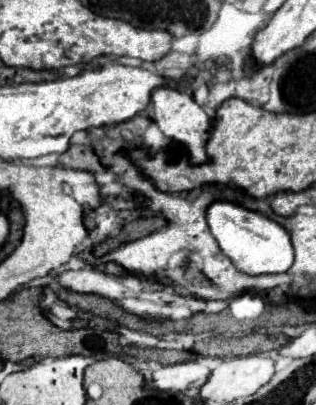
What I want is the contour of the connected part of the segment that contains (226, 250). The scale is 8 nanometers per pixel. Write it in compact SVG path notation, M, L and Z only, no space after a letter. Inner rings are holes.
M218 199L208 205L206 221L222 253L234 263L238 271L248 273L250 277L256 277L256 275L286 273L292 267L292 261L294 261L292 239L288 237L288 231L280 223L270 219L266 213L252 211L234 201Z

